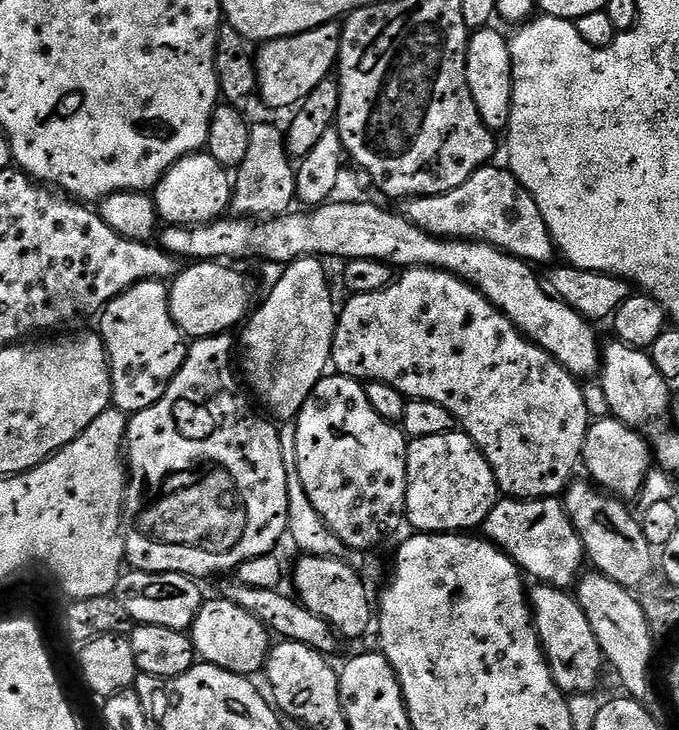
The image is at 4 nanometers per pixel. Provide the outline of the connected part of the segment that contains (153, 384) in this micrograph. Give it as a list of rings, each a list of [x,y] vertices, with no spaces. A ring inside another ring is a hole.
[[[143,280],[130,290],[118,294],[118,298],[114,298],[109,304],[104,305],[99,313],[98,333],[108,353],[108,364],[112,372],[111,403],[117,410],[125,414],[146,410],[150,406],[154,406],[154,402],[162,399],[168,388],[168,381],[175,378],[178,370],[188,358],[186,337],[170,314],[168,289],[169,285],[163,280]]]

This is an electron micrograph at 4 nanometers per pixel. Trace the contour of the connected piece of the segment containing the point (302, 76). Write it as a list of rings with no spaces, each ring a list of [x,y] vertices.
[[[333,22],[318,26],[314,30],[306,30],[302,34],[261,43],[256,52],[256,87],[259,99],[264,99],[272,108],[295,109],[321,82],[333,75],[340,58],[340,29],[341,25]]]

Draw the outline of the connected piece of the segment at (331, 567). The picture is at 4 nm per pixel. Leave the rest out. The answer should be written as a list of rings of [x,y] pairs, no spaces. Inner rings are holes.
[[[301,555],[296,564],[296,573],[290,580],[296,583],[295,595],[318,618],[336,629],[341,637],[360,636],[374,624],[374,604],[368,601],[368,588],[364,585],[364,576],[354,571],[346,562],[334,558],[318,558]]]

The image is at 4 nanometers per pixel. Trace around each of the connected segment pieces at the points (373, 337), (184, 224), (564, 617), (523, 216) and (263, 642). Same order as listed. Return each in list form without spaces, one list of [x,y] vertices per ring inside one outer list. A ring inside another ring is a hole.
[[[410,268],[401,271],[398,278],[393,279],[387,288],[361,296],[352,294],[347,298],[349,300],[339,309],[332,343],[331,367],[339,375],[349,376],[351,380],[361,382],[377,380],[386,386],[394,386],[394,390],[398,390],[408,400],[438,402],[446,410],[450,410],[450,414],[457,420],[462,431],[480,447],[482,454],[490,462],[496,484],[505,497],[513,500],[543,500],[559,497],[567,489],[570,481],[577,475],[576,468],[578,472],[581,467],[590,423],[588,400],[580,389],[581,381],[572,376],[546,350],[528,341],[479,290],[472,287],[468,281],[452,275],[451,272],[441,272],[438,268]]]
[[[207,151],[195,152],[193,156],[182,158],[166,170],[166,174],[158,181],[154,189],[156,209],[161,221],[165,225],[177,228],[197,228],[199,224],[213,224],[215,220],[221,219],[232,207],[232,189],[234,187],[233,177],[229,169],[224,168]]]
[[[537,583],[535,587],[530,592],[532,615],[554,682],[568,696],[595,693],[600,684],[600,675],[606,672],[606,661],[598,646],[598,638],[594,638],[590,618],[586,618],[582,606],[571,591],[542,583]]]
[[[485,166],[479,168],[462,186],[450,190],[446,194],[437,196],[413,196],[412,199],[403,201],[402,212],[408,221],[432,236],[442,236],[446,240],[479,240],[486,244],[493,244],[511,256],[525,261],[533,266],[553,263],[552,256],[557,255],[556,243],[552,241],[550,230],[542,218],[542,210],[538,210],[538,202],[529,194],[522,185],[512,176],[507,167]]]
[[[226,598],[205,599],[194,618],[190,635],[196,655],[203,663],[249,678],[255,677],[255,672],[267,665],[268,654],[274,643],[272,633],[262,626],[262,622],[258,622],[258,618],[254,618],[254,614],[250,614],[250,610],[242,610],[242,606]]]

